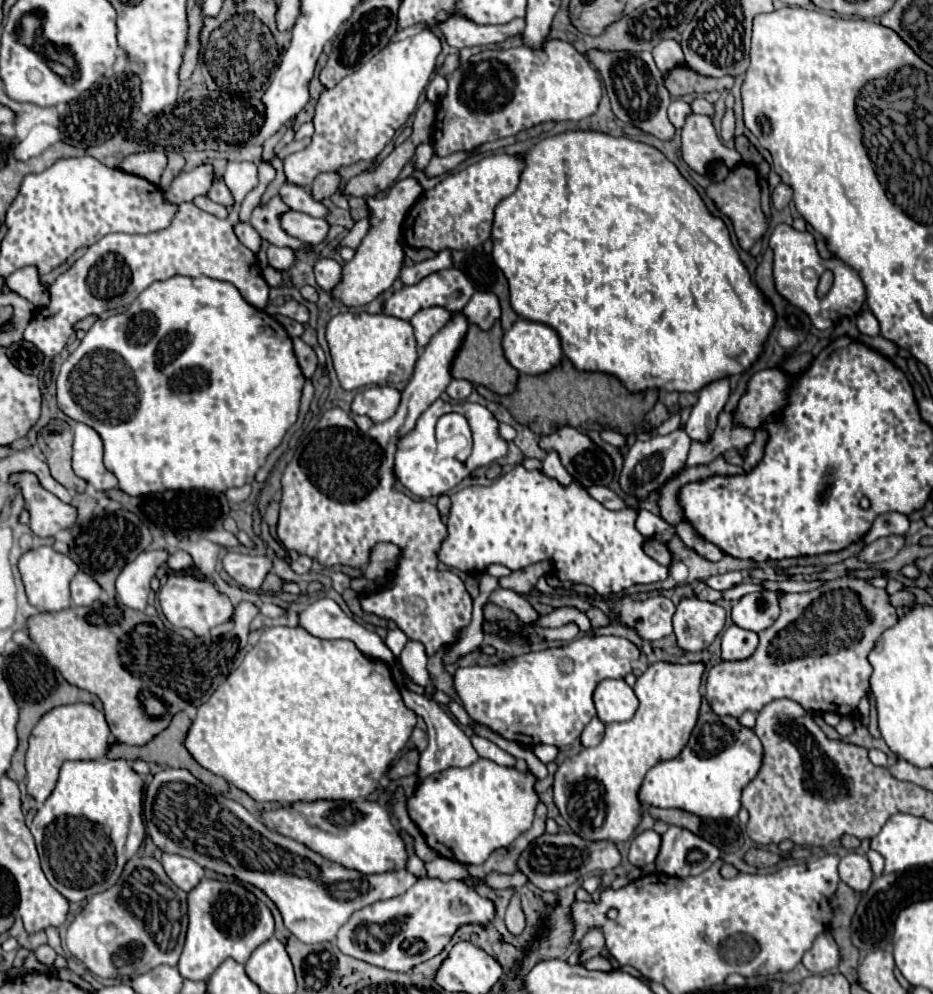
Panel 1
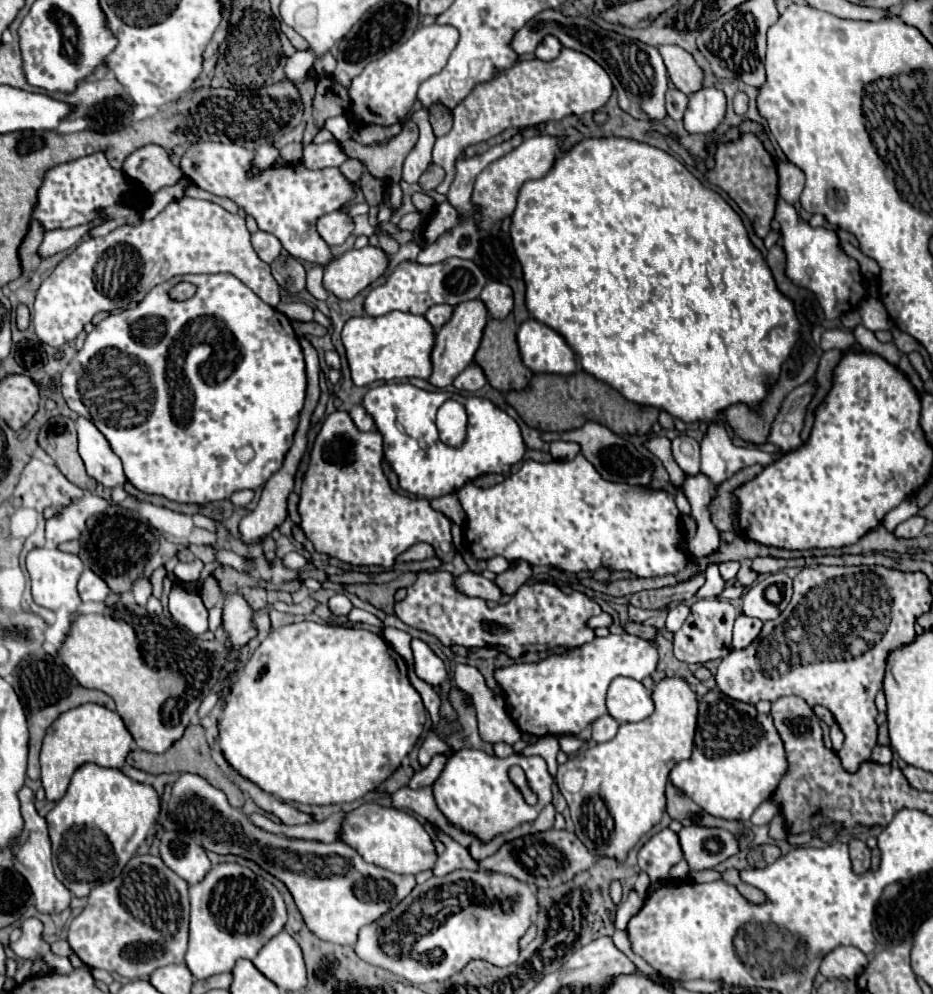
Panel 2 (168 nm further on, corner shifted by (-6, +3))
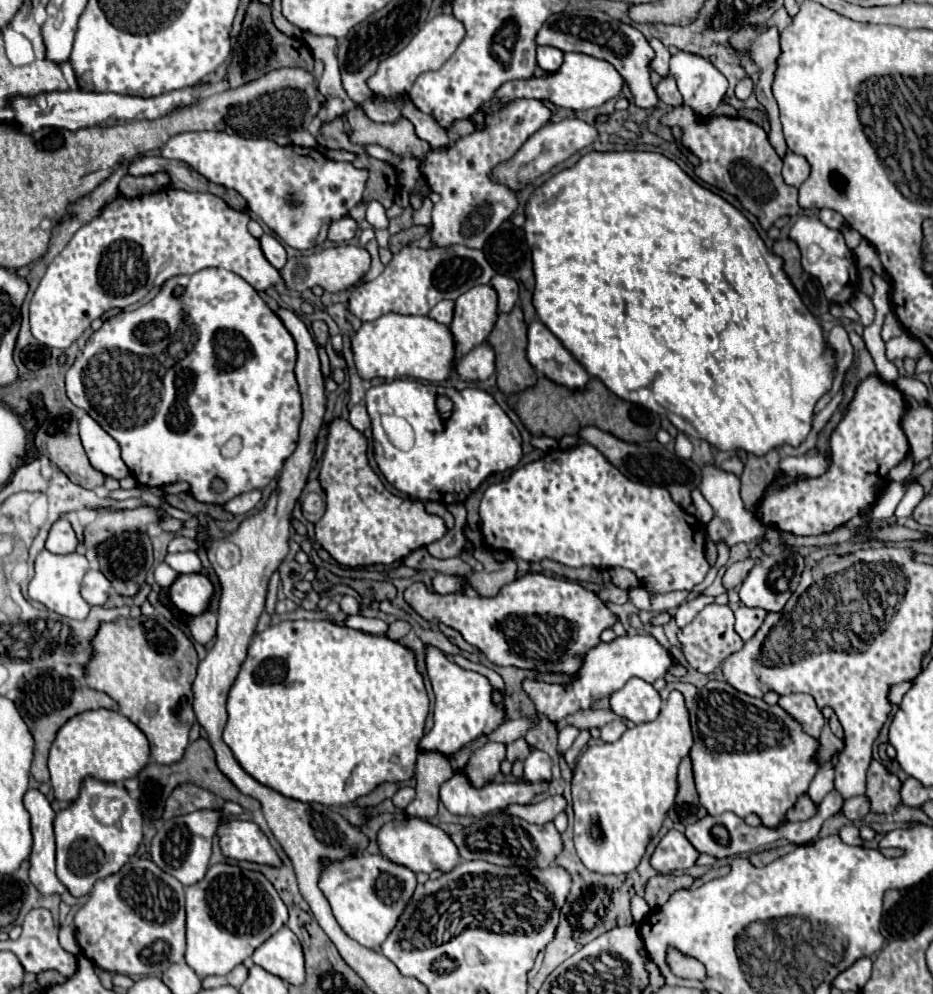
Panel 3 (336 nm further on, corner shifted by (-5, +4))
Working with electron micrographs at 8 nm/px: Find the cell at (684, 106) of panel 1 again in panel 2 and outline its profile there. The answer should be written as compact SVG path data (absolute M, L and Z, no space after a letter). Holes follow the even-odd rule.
M673 86L667 90L667 114L673 120L681 120L683 118L685 110L687 110L687 102L689 102L689 98L681 90L677 90Z

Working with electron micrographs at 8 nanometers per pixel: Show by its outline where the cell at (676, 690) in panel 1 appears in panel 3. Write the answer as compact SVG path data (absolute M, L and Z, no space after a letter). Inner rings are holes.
M672 691L660 711L660 715L650 721L650 723L640 723L640 725L634 725L630 729L624 731L624 735L614 741L614 743L602 743L602 745L590 745L576 761L576 767L572 771L572 807L574 807L574 845L576 845L576 851L578 851L578 857L582 859L582 863L590 869L590 871L596 871L596 873L614 873L614 875L620 875L620 873L628 873L632 869L636 869L636 865L640 863L644 851L646 851L646 845L650 841L652 835L658 833L658 829L662 827L662 821L668 813L668 809L672 807L674 803L674 797L676 797L676 771L678 771L678 765L682 761L682 757L686 757L690 753L690 747L692 747L692 729L690 729L690 717L688 717L688 709L686 709L686 703L684 703L684 697L680 691Z

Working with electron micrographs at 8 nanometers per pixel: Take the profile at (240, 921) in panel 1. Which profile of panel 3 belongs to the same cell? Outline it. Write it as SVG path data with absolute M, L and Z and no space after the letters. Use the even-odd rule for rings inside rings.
M230 863L208 867L202 881L186 887L186 963L198 977L226 975L288 921L288 909L274 885L260 873Z

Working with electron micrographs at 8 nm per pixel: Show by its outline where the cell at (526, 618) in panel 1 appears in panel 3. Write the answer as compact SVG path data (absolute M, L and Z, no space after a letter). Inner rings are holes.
M438 573L438 575L434 577L434 581L432 581L432 587L434 587L436 593L448 595L448 593L460 591L462 587L466 589L468 585L464 585L464 581L456 581L456 577L448 577L448 575L444 575L444 573Z

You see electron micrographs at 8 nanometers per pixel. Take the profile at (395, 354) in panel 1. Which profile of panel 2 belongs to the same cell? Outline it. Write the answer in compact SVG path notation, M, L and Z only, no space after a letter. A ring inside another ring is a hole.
M389 312L385 316L351 318L341 332L353 382L367 386L373 382L391 382L399 378L429 378L431 350L435 346L435 330L425 316L407 312Z

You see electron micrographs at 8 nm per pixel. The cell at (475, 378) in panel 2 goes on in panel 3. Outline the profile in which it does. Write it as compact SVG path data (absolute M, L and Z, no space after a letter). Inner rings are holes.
M488 343L474 347L468 355L460 359L456 365L456 375L462 381L486 381L494 373L494 351Z

